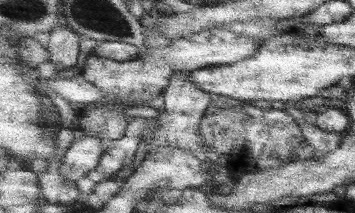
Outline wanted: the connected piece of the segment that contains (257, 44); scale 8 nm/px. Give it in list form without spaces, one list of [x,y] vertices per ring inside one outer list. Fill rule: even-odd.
[[[225,26],[214,27],[176,39],[170,46],[164,48],[143,48],[139,58],[130,61],[102,58],[97,52],[94,53],[90,47],[85,52],[81,72],[86,80],[99,86],[110,96],[130,98],[132,94],[138,94],[140,101],[152,100],[160,94],[164,94],[174,73],[178,71],[192,73],[210,66],[236,64],[241,60],[248,60],[256,56],[262,47],[263,44],[258,39],[242,36]]]

